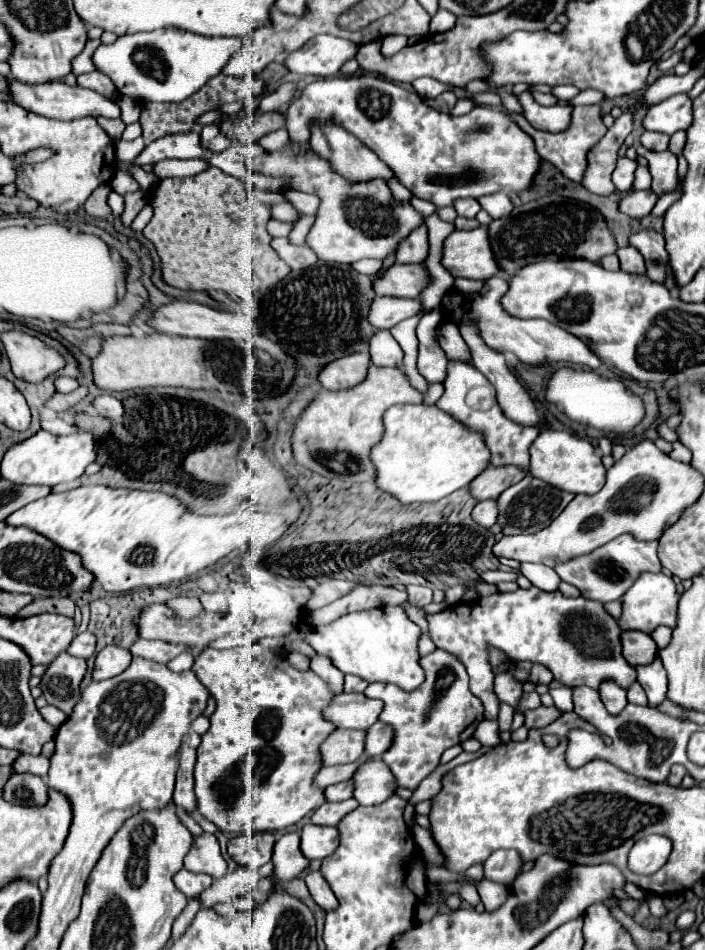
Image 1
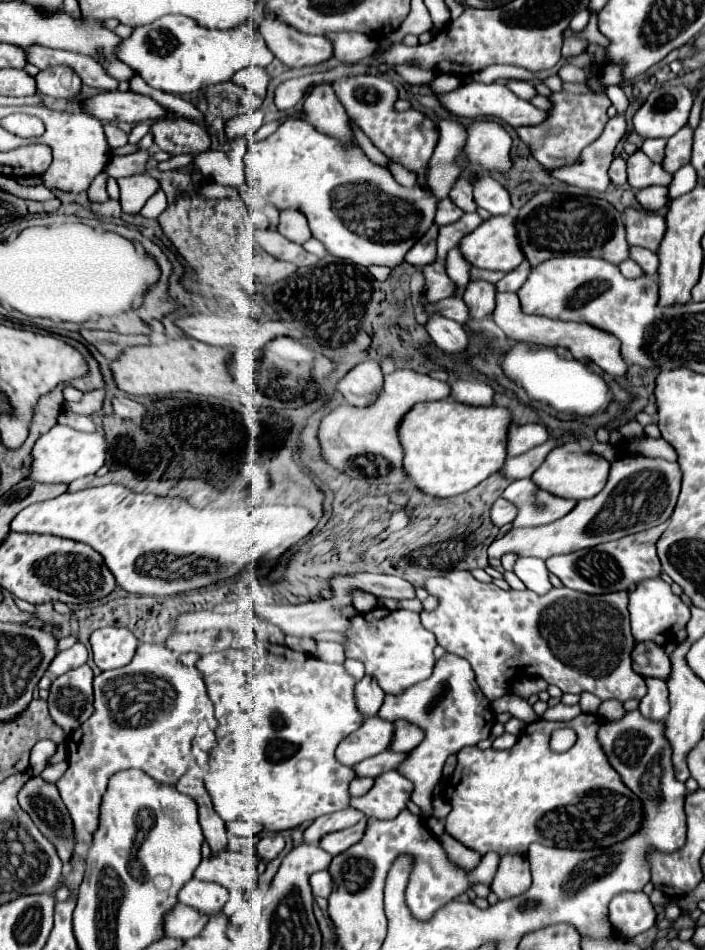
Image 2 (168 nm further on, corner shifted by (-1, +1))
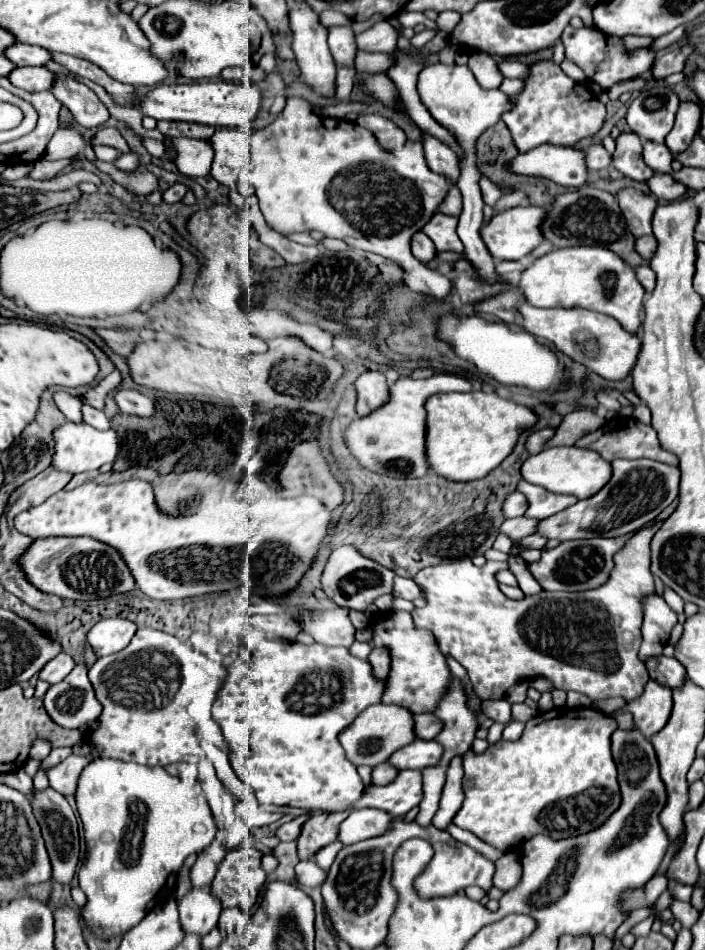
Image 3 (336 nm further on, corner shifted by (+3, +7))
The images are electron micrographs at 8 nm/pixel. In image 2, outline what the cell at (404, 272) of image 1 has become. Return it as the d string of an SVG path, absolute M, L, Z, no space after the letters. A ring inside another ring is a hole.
M434 261L430 265L422 267L422 275L424 275L424 289L422 289L422 297L426 301L440 301L444 297L452 297L454 293L454 285L450 283L446 271L444 271L444 263Z

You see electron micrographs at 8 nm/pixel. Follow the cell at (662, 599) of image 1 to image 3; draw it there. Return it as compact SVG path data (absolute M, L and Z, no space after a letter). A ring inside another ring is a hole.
M660 595L648 597L644 601L644 625L642 625L642 647L640 659L648 661L652 657L660 657L662 649L670 637L672 627L676 625L676 613L668 607L668 603Z

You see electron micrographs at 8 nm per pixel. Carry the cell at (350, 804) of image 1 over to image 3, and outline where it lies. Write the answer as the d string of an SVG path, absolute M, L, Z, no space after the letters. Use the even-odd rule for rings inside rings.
M342 811L342 813L330 813L330 815L322 813L310 817L298 839L298 857L302 861L312 859L314 853L318 853L322 847L334 843L338 837L338 827L348 815L350 815L348 811Z

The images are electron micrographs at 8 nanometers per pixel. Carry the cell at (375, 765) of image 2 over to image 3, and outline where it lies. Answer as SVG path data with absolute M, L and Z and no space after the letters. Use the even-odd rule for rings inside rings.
M418 739L412 745L406 745L404 749L400 749L400 753L396 753L396 757L392 757L392 761L388 763L396 765L398 769L426 769L436 765L442 753L444 753L444 747L438 741Z

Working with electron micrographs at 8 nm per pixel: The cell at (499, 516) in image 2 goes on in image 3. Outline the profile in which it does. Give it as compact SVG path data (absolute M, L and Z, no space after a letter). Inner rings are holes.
M510 493L504 501L504 515L506 517L522 517L528 509L528 501L522 493Z

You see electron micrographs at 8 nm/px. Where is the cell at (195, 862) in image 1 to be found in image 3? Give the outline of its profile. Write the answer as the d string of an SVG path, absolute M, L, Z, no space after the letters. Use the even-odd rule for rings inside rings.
M238 847L226 853L210 889L222 907L240 907L240 901L246 893L244 889L248 889L248 907L256 905L258 893L268 877L260 867L260 859L262 853L254 847Z

